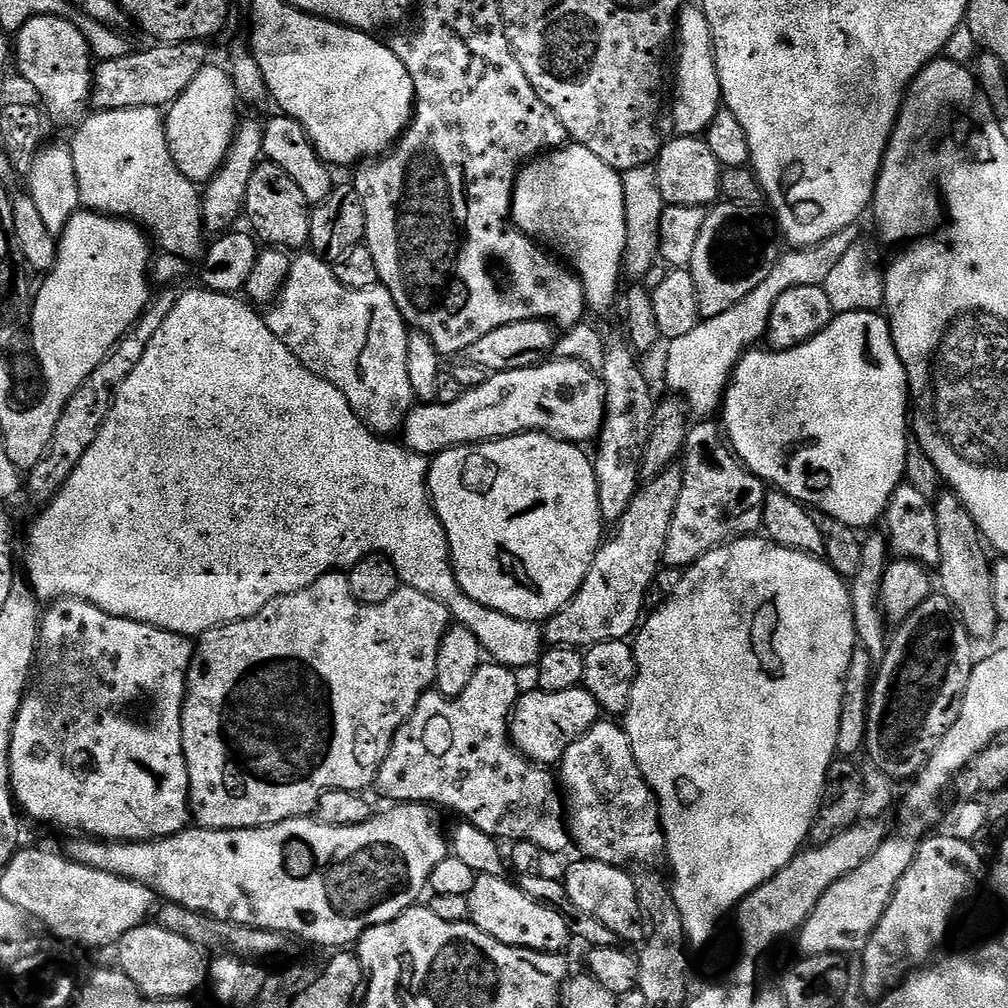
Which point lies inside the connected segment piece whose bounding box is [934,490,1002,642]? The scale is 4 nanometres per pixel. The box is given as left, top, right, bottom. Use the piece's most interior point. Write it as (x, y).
(965, 578)

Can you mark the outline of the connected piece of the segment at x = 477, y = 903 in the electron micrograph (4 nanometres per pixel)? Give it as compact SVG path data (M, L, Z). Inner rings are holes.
M477 876L467 898L470 923L506 946L560 954L570 943L566 918L550 906L534 902L534 898L527 896L519 883L512 881L511 884L504 876Z

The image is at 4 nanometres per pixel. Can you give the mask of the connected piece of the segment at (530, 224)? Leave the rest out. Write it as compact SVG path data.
M569 142L562 148L529 160L516 175L516 185L512 191L511 221L531 240L539 242L545 249L555 250L563 257L567 267L580 277L589 309L597 308L604 312L615 302L626 250L626 206L621 173L606 166L606 162L598 158L598 154L590 154L586 146Z

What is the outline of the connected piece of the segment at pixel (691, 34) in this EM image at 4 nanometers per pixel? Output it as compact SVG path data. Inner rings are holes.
M689 6L680 13L678 21L678 48L680 57L676 60L676 93L671 93L672 120L676 123L675 131L681 136L700 136L707 132L714 118L722 107L716 51L712 41L710 22L704 9Z

